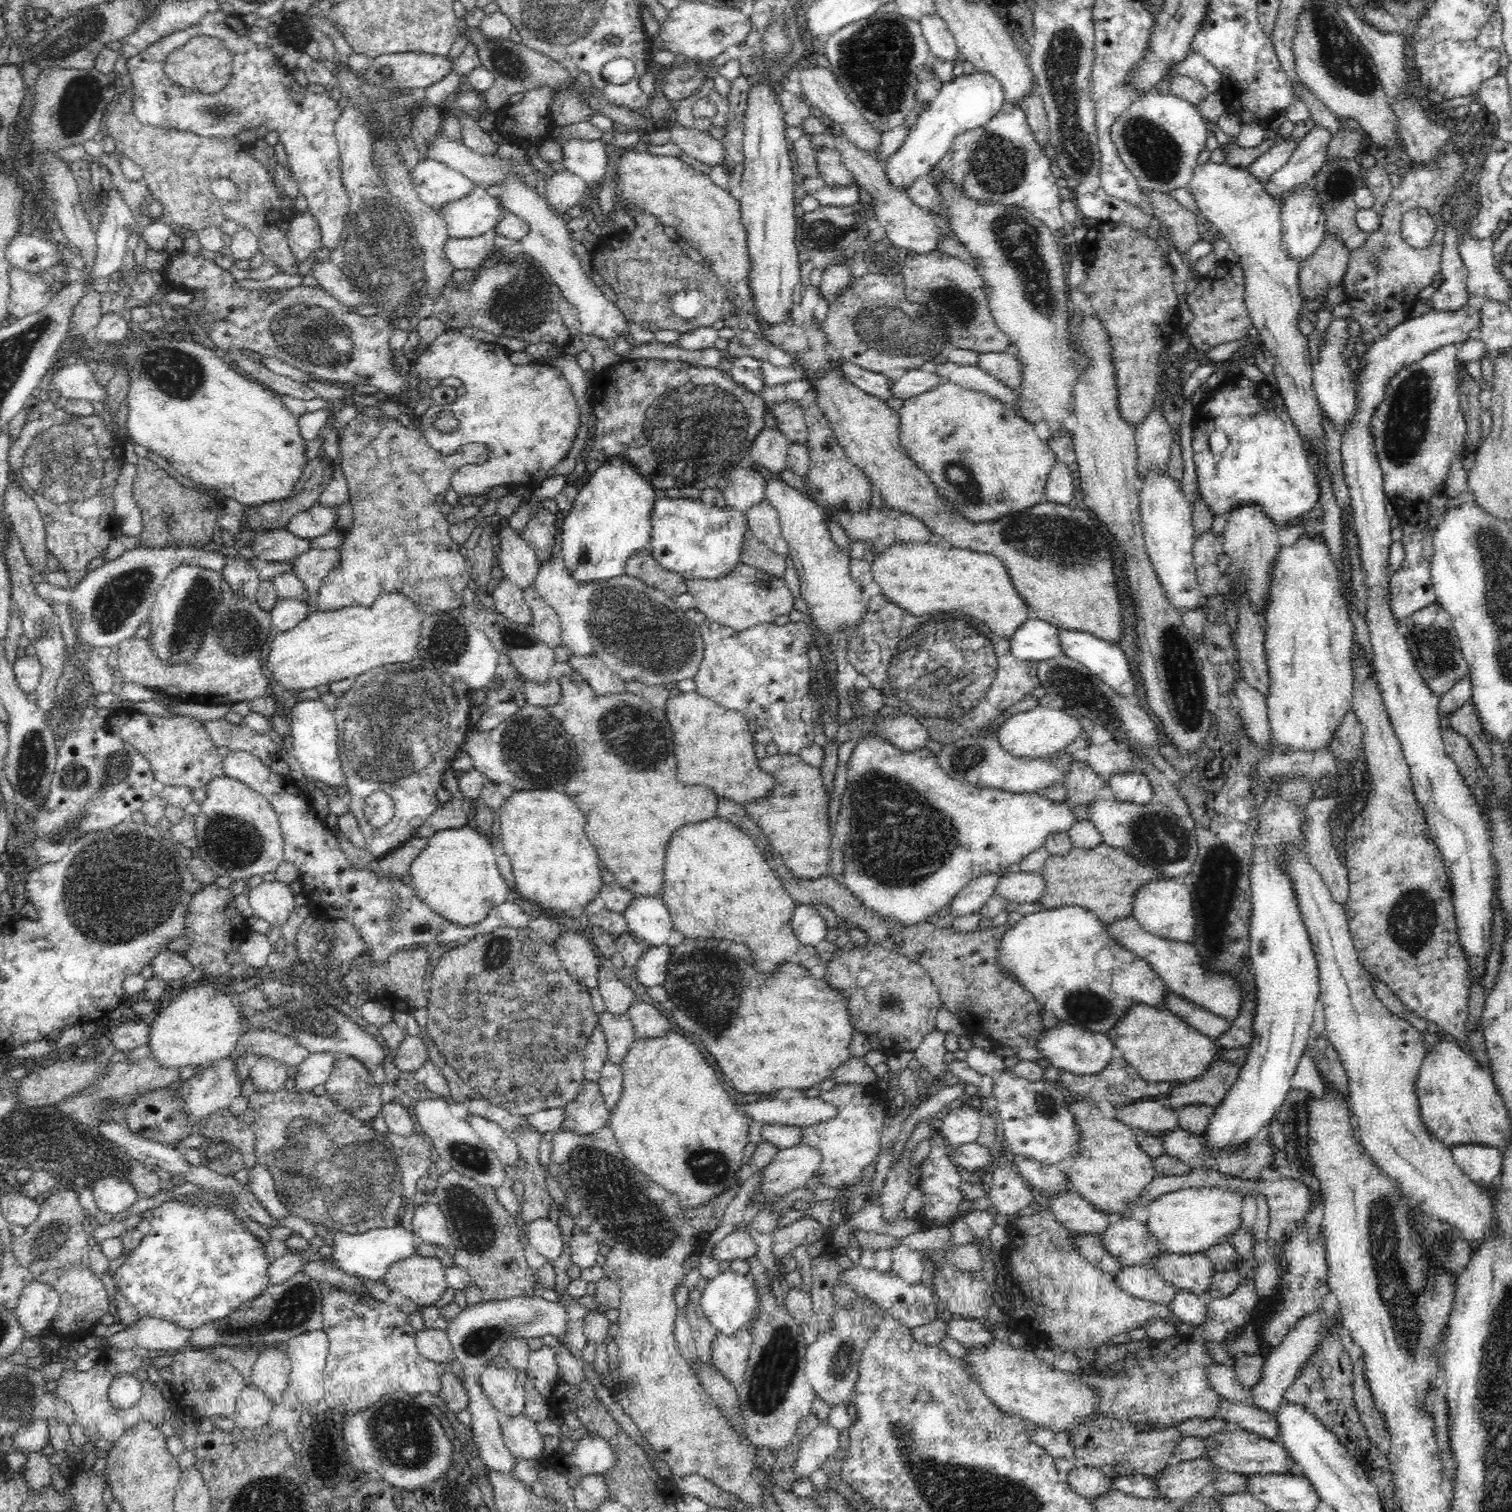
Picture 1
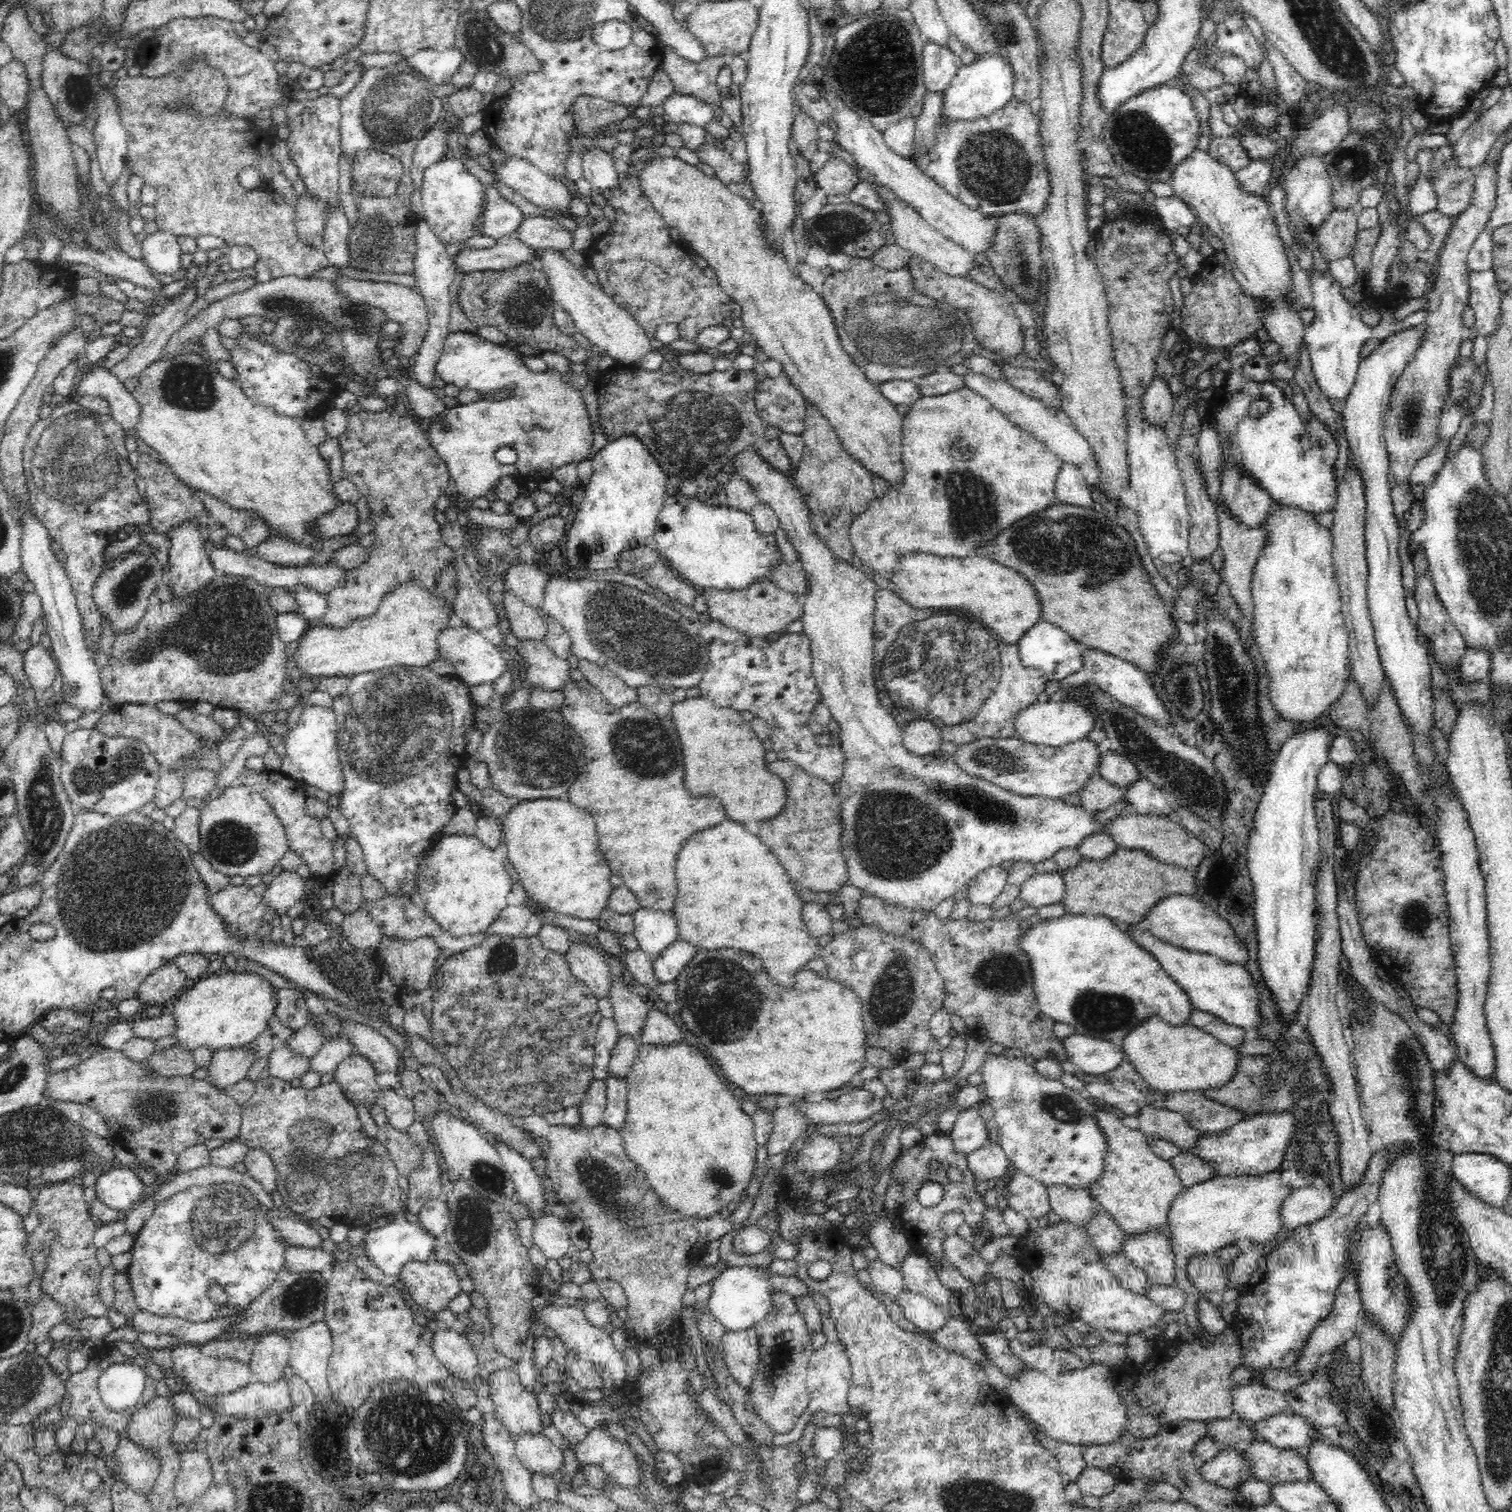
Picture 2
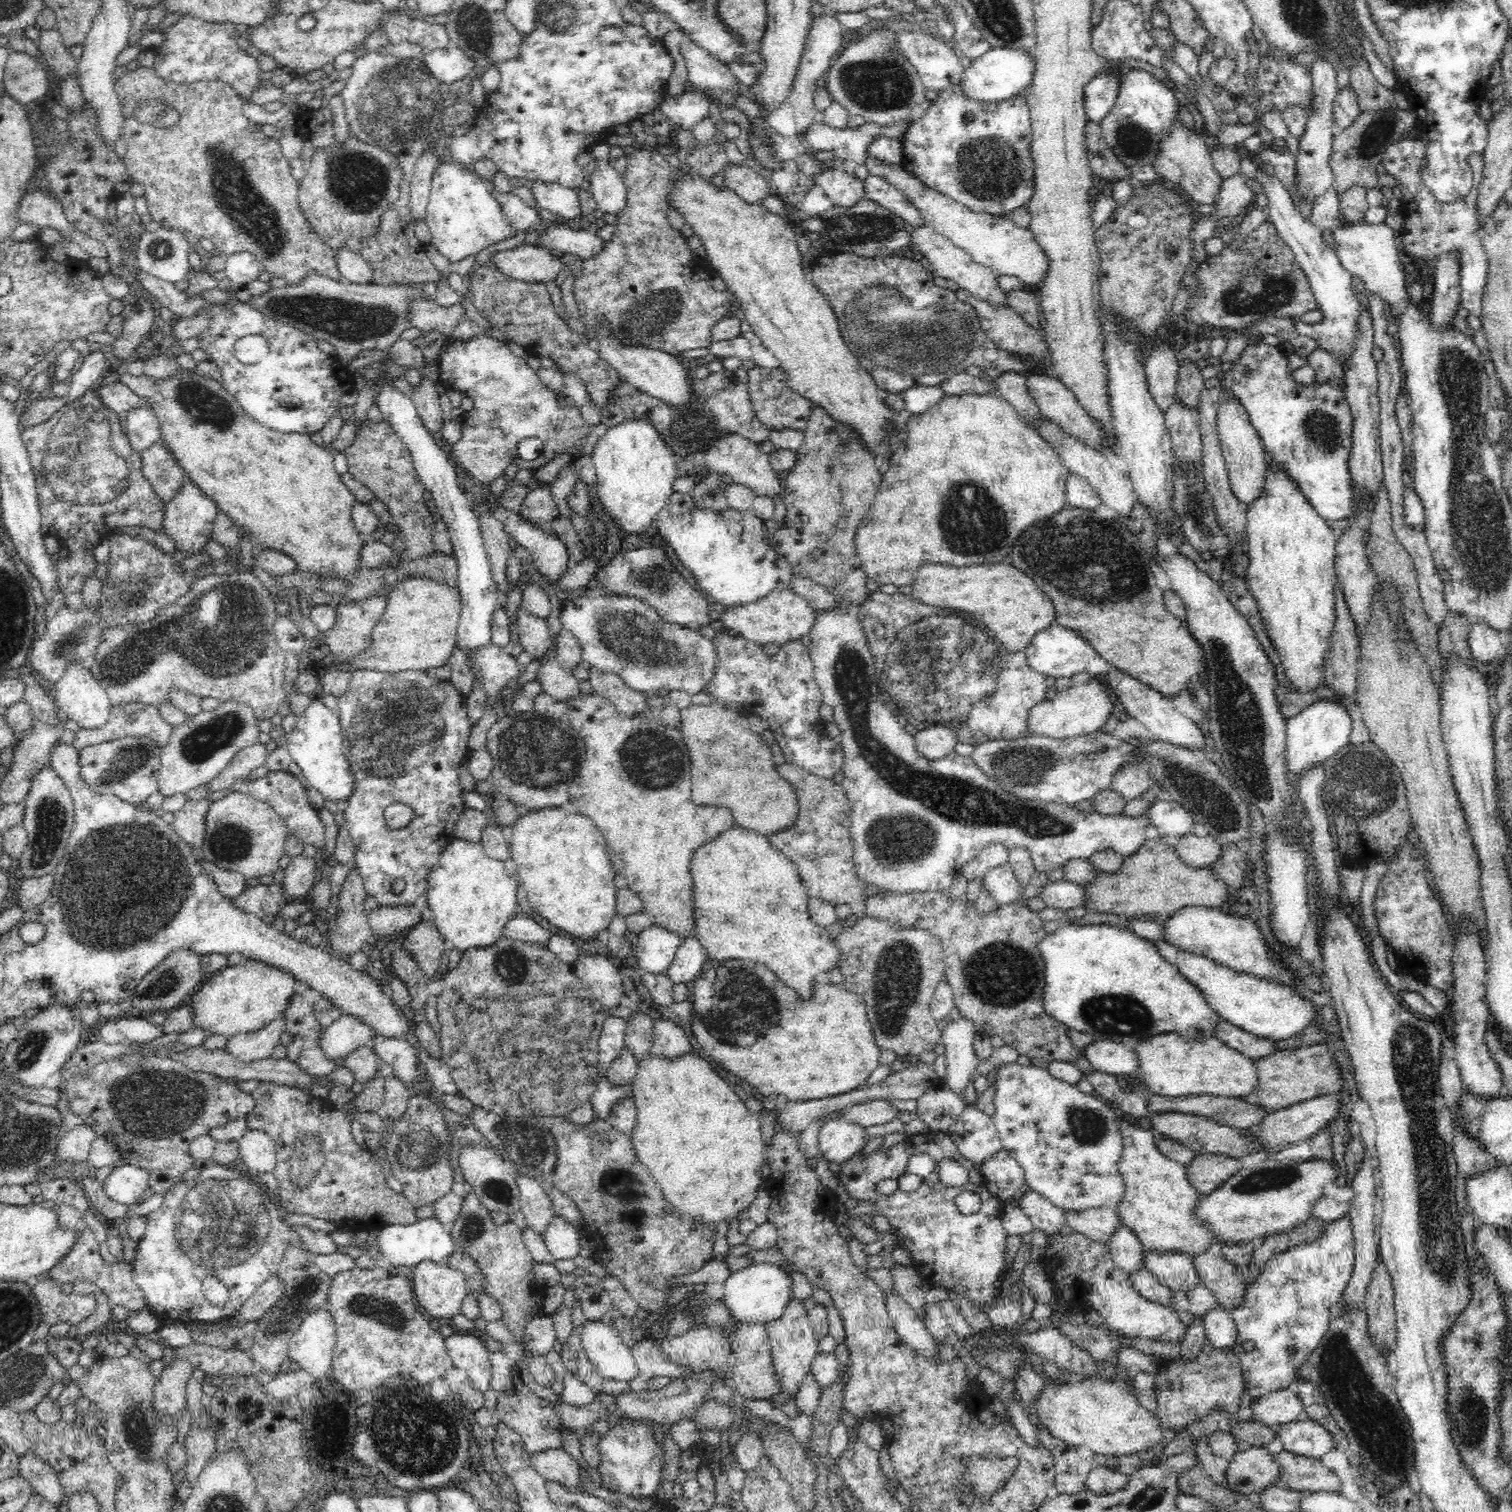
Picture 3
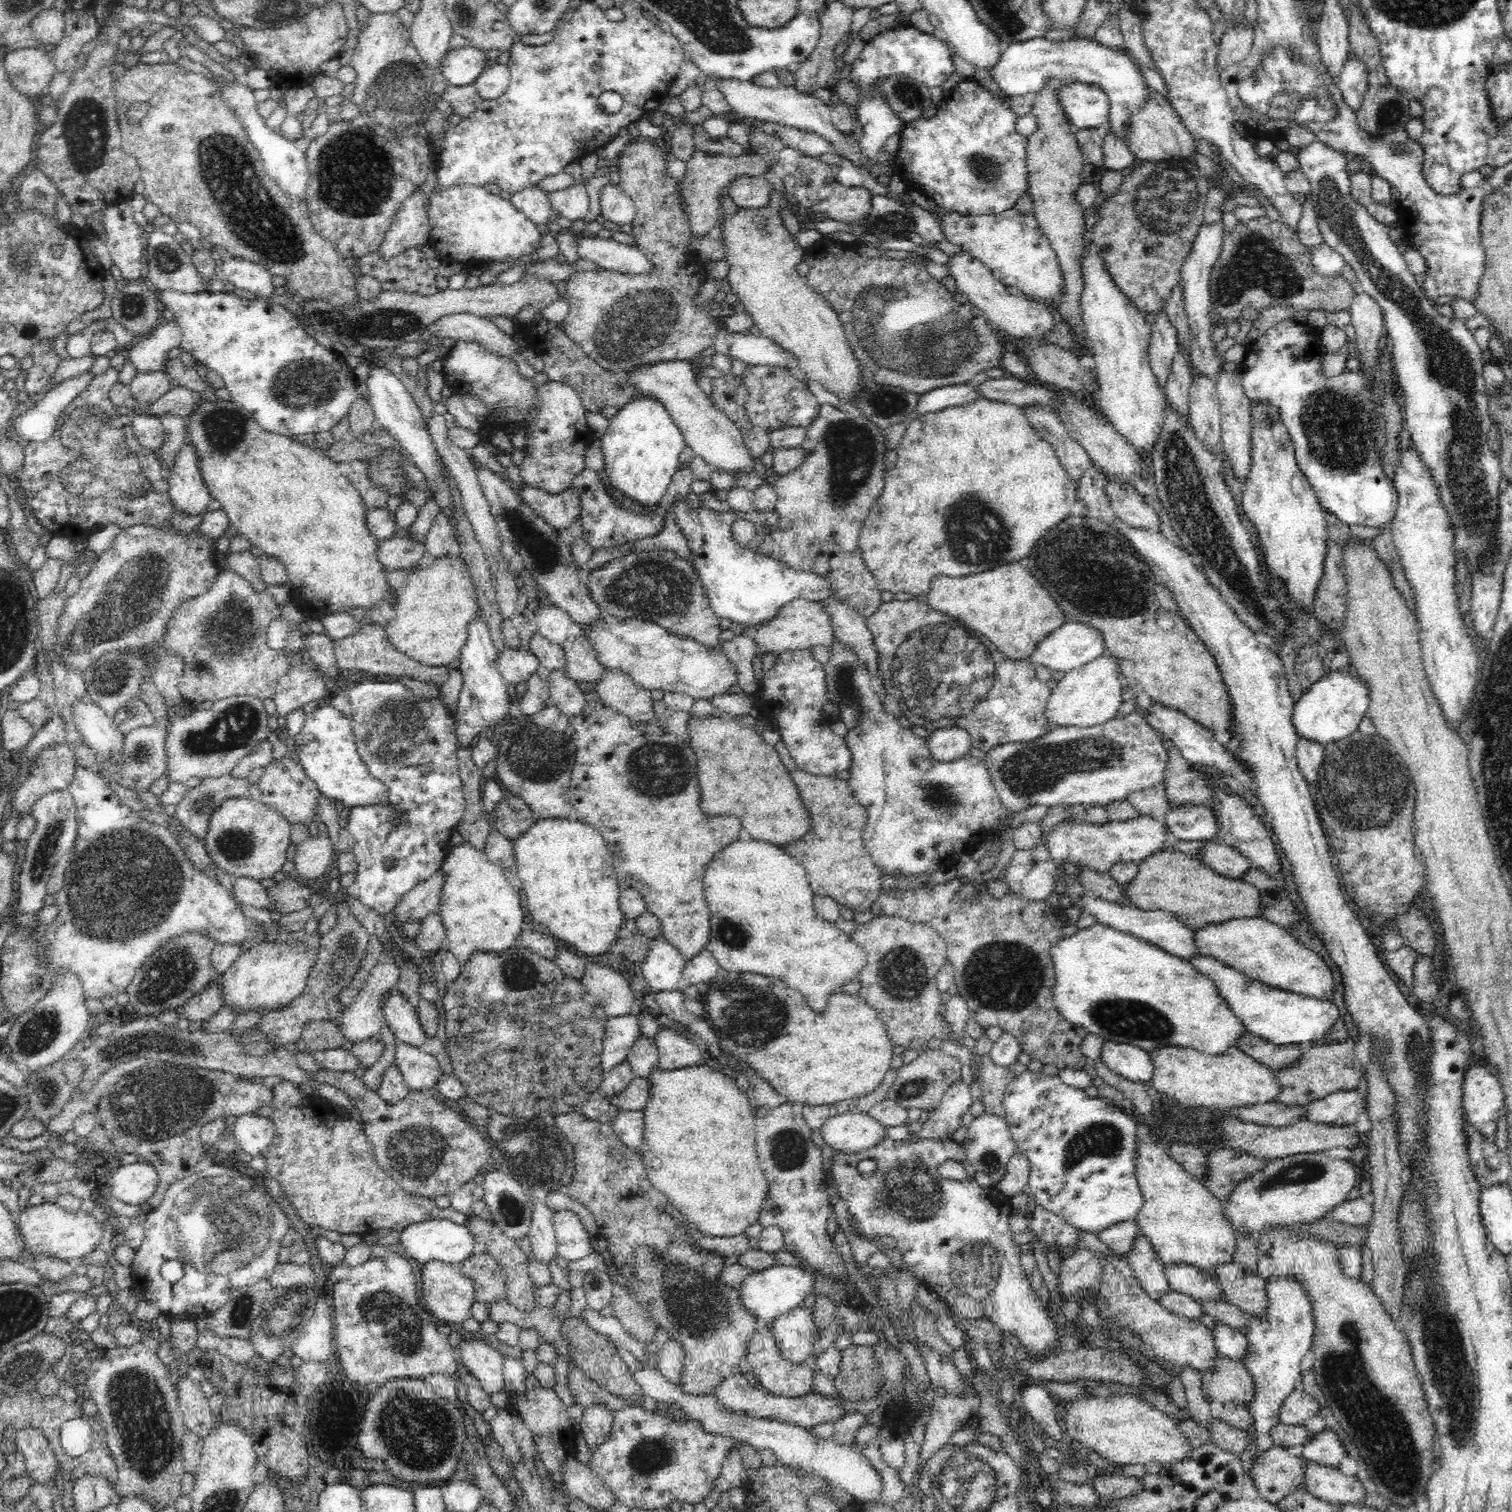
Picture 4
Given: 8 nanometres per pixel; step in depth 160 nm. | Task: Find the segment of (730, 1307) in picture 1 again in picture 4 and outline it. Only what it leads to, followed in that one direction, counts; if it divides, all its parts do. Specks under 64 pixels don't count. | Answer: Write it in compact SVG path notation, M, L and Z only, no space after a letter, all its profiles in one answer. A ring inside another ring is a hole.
M772 1265L770 1268L754 1271L744 1278L738 1288L741 1294L740 1300L748 1312L757 1316L761 1325L768 1327L777 1315L786 1314L800 1306L806 1296L812 1292L814 1288L812 1274L814 1272L785 1265Z

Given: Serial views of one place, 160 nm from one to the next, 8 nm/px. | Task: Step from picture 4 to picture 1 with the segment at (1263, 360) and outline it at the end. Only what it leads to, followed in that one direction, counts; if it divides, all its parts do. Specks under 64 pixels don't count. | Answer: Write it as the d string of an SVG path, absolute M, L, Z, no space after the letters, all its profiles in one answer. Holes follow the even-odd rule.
M1241 375L1232 386L1219 387L1204 408L1215 430L1224 432L1228 438L1221 460L1215 460L1210 447L1193 436L1200 497L1214 518L1229 514L1238 504L1260 504L1268 517L1282 527L1287 521L1316 508L1320 484L1308 456L1302 456L1302 438L1278 389ZM1260 400L1271 400L1273 410L1263 410Z

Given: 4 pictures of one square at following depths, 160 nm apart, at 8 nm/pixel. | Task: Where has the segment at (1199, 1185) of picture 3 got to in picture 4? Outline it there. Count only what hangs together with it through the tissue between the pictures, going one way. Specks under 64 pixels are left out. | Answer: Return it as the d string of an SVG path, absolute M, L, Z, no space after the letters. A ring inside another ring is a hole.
M1221 1146L1220 1150L1211 1150L1207 1154L1208 1172L1202 1183L1223 1201L1238 1183L1262 1170L1266 1163L1269 1163L1268 1158Z

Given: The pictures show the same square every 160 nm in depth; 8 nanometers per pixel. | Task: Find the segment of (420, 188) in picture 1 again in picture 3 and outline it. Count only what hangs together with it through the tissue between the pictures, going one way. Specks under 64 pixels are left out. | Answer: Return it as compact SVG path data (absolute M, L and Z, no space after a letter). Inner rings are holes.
M441 159L432 175L425 223L432 236L431 244L451 263L476 255L482 248L514 236L514 223L503 213L491 183L483 180L476 172L464 170L463 166L446 159Z

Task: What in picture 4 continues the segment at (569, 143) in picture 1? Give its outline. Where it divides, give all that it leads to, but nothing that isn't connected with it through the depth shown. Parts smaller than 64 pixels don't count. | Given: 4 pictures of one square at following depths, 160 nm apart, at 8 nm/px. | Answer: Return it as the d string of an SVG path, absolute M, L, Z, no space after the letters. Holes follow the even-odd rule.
M616 180L602 186L600 190L601 215L623 229L630 226L636 207L634 201L620 188Z

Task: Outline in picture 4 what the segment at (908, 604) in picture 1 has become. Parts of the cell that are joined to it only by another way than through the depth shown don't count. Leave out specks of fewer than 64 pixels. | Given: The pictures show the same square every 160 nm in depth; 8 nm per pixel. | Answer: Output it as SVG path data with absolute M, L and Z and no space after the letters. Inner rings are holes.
M1020 562L998 566L996 570L986 570L984 574L972 574L968 578L939 574L932 580L925 596L933 610L963 620L972 632L979 632L988 642L993 642L1005 657L1016 660L1030 658L1043 638L1067 620L1048 590L1042 588Z

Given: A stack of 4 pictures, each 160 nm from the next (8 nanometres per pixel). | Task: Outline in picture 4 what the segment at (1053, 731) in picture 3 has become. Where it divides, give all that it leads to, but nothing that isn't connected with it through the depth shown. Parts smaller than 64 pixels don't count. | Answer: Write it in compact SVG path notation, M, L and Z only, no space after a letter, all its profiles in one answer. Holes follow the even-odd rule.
M1108 654L1068 671L1051 690L1044 717L1050 719L1054 727L1096 726L1108 722L1116 716L1122 704L1122 686L1116 680L1120 671L1122 671L1120 659L1112 658Z

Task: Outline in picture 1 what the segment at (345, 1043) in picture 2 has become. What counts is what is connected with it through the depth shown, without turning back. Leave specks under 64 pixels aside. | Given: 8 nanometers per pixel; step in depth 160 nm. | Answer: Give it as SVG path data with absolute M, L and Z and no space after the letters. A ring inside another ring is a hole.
M334 1052L310 1053L298 1066L295 1074L295 1092L312 1092L318 1085L325 1085L332 1072L334 1061L338 1058Z

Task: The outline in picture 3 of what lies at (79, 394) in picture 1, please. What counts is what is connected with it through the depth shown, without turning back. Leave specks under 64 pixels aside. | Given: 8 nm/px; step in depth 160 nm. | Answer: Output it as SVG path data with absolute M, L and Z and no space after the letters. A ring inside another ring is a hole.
M134 407L127 412L127 435L136 452L149 449L161 439L161 428L156 415L146 407Z

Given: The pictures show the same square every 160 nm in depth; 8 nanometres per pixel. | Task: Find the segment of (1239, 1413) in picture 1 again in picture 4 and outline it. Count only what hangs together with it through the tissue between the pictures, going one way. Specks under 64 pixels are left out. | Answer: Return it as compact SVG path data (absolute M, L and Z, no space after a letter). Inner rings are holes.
M1325 1429L1318 1432L1314 1438L1310 1438L1302 1445L1302 1458L1313 1461L1326 1467L1337 1468L1344 1458L1348 1457L1346 1449L1338 1436L1330 1430Z

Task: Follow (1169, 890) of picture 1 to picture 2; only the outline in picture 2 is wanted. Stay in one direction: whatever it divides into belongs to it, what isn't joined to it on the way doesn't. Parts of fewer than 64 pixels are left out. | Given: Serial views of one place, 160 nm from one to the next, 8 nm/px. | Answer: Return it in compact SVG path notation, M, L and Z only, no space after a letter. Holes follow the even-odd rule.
M1172 896L1160 901L1138 926L1181 949L1210 954L1228 964L1246 966L1248 962L1248 950L1231 923L1194 896Z

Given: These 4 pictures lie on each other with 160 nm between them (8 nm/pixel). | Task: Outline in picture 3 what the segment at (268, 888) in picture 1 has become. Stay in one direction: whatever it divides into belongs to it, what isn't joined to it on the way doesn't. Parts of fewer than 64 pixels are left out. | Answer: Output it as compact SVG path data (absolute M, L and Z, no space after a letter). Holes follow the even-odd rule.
M303 854L292 857L288 866L284 868L284 880L282 882L283 893L295 900L308 899L310 890L315 885L314 878L320 874L320 869Z

